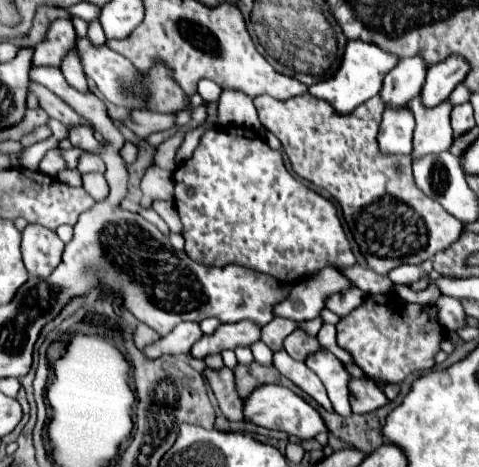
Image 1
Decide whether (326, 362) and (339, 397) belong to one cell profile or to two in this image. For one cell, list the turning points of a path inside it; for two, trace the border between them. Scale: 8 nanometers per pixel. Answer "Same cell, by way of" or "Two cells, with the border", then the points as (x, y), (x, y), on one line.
Same cell, by way of (336, 394)

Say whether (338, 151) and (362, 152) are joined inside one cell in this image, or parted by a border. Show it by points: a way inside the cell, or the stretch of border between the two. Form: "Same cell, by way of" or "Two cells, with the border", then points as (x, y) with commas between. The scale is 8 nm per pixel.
Same cell, by way of (350, 153)

